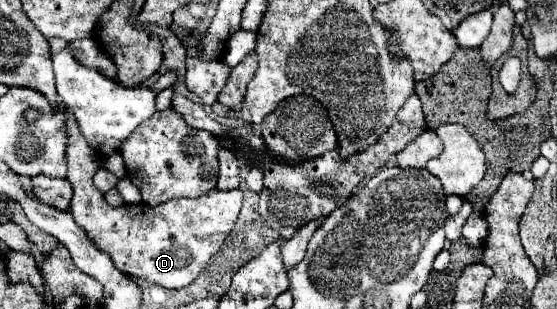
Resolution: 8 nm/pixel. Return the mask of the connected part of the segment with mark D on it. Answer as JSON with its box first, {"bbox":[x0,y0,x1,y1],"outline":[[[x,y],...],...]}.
{"bbox":[67,110,243,288],"outline":[[[67,110],[67,130],[69,130],[69,174],[67,180],[73,184],[73,200],[69,212],[75,222],[85,230],[85,234],[95,242],[95,246],[107,252],[113,264],[135,278],[143,278],[151,284],[159,284],[163,288],[185,288],[189,286],[207,266],[207,262],[221,250],[225,238],[231,234],[233,224],[239,216],[243,192],[237,190],[209,190],[201,198],[189,200],[179,198],[159,206],[147,204],[131,204],[113,208],[105,202],[103,194],[95,190],[91,178],[99,168],[99,158],[87,146],[85,138],[79,134],[79,126],[75,126],[75,118],[71,110]]]}

